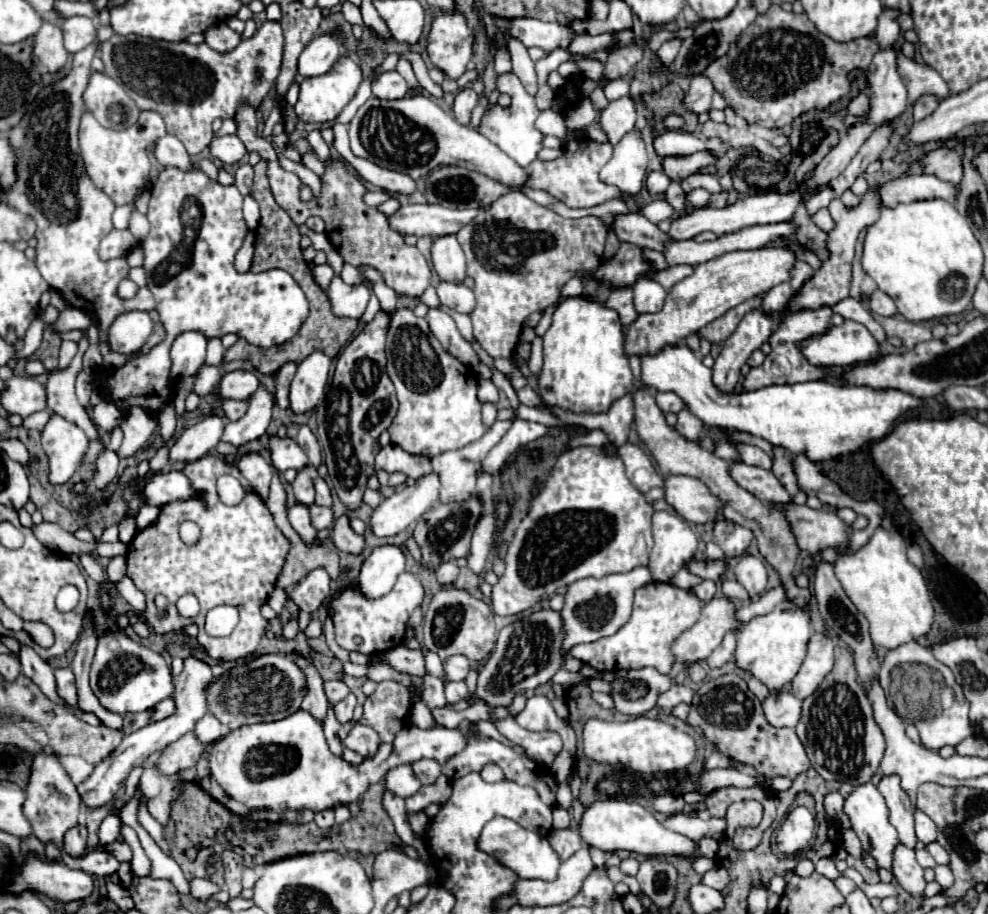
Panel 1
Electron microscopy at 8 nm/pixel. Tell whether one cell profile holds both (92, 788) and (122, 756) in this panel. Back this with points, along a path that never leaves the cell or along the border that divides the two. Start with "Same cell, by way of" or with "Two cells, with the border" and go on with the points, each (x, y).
Same cell, by way of (106, 764)

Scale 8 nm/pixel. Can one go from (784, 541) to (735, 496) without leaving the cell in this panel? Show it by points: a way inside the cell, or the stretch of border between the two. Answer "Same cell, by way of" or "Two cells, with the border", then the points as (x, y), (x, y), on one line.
Same cell, by way of (768, 529)

